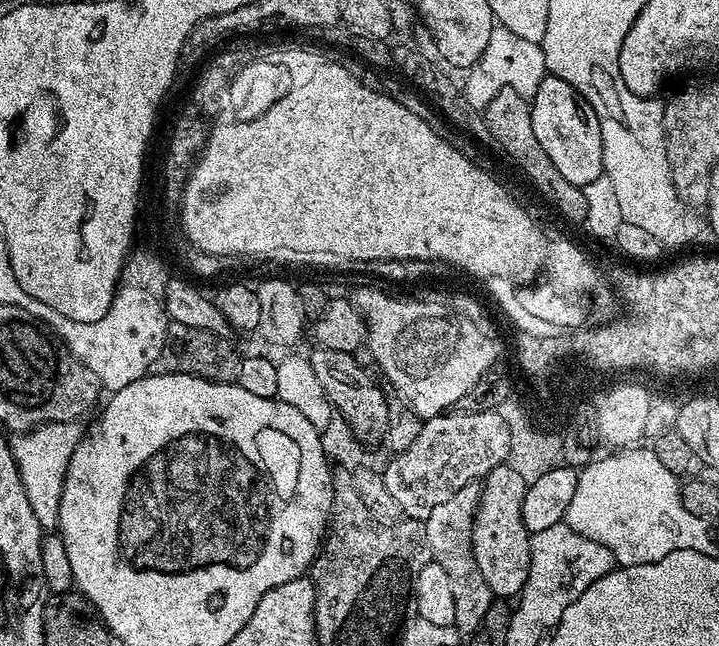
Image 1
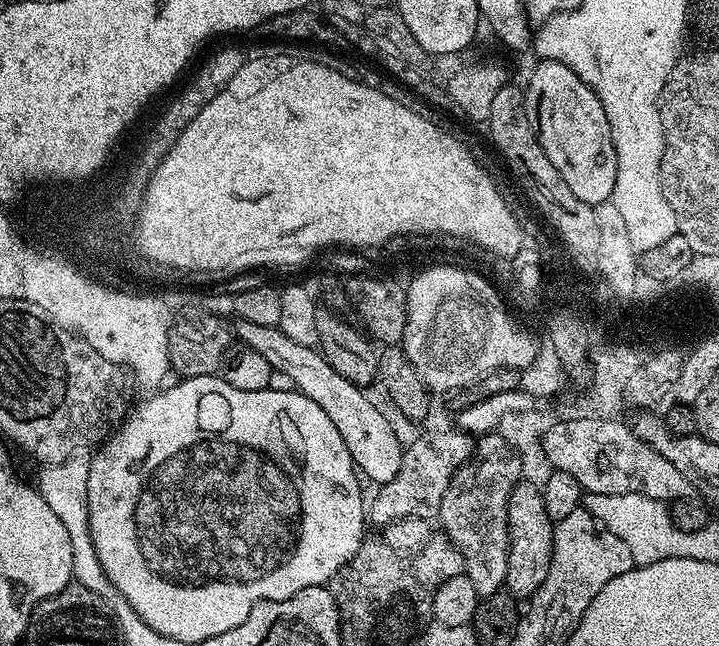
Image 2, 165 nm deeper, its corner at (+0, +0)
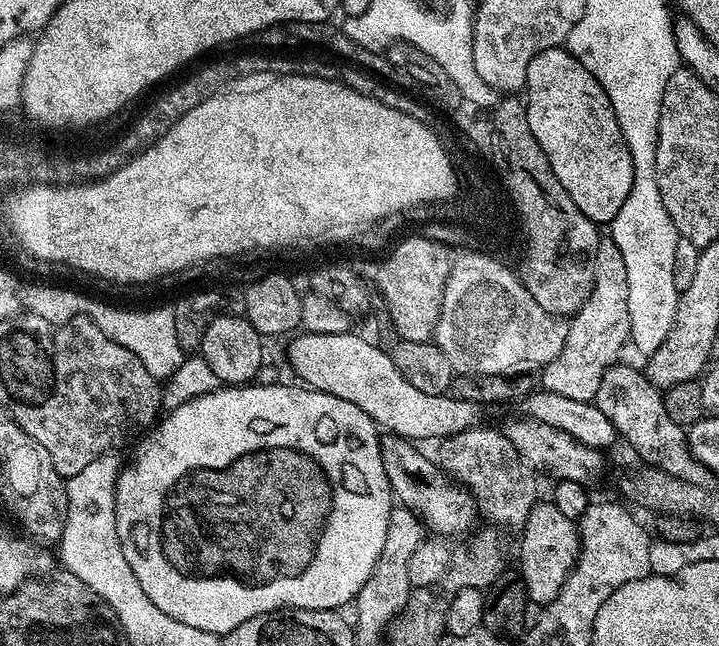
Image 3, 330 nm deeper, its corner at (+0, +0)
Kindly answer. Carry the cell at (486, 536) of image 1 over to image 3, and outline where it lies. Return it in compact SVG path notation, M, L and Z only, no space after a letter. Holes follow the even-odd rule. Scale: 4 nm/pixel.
M538 502L530 510L520 540L519 579L524 581L528 599L533 605L543 606L554 602L580 557L580 533L577 521L566 518L562 510L551 502Z

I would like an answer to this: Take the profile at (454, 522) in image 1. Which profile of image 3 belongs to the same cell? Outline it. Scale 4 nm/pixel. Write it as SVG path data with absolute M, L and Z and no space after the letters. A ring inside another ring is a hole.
M477 426L470 430L462 430L462 434L454 434L439 441L438 463L455 483L464 485L471 492L483 515L485 512L494 523L501 524L504 528L523 529L526 518L530 518L530 510L538 503L538 496L536 496L538 473L528 461L522 458L522 454L518 454L518 450L514 450L510 438L506 438L499 427L484 427Z

